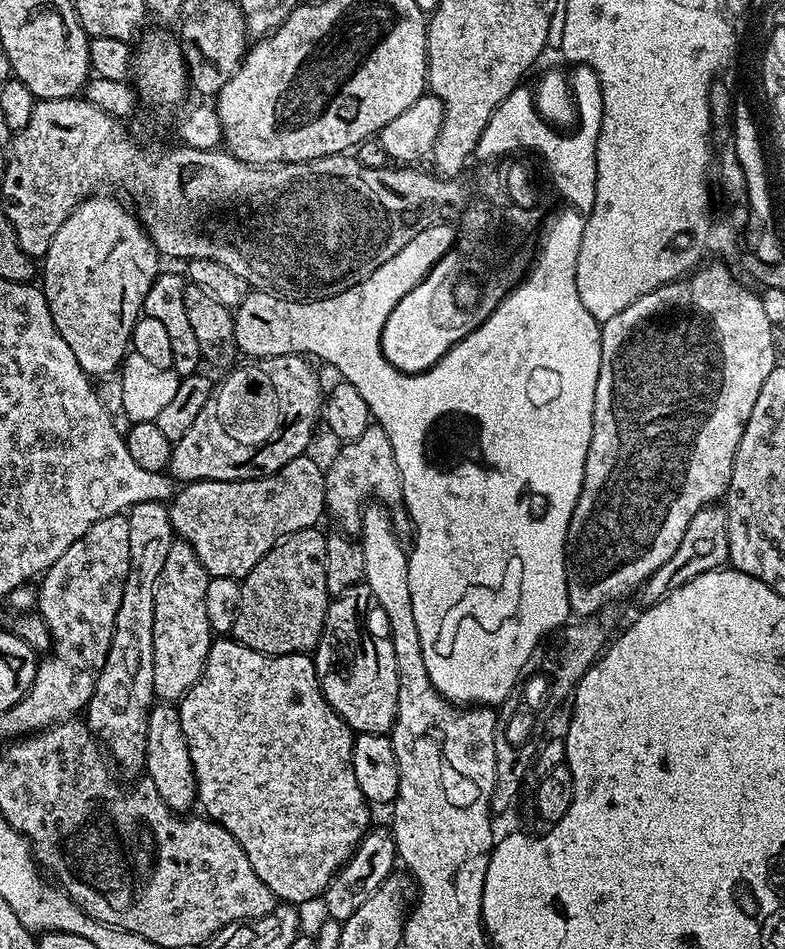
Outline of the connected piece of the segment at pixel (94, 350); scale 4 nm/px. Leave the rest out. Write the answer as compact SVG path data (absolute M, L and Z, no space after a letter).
M97 194L88 197L72 211L72 216L66 218L66 222L62 222L62 226L58 226L58 234L54 234L54 238L50 242L50 250L42 257L42 276L44 272L44 284L42 283L42 291L46 302L50 306L50 318L54 318L54 326L58 330L58 334L62 334L62 338L66 338L66 346L70 346L70 350L74 350L74 358L78 358L78 366L82 366L82 370L89 378L108 378L113 375L121 367L124 357L130 351L132 342L132 331L135 329L136 321L141 318L144 310L144 299L150 290L152 283L156 281L156 277L161 275L162 257L156 251L152 240L143 224L131 211L128 212L116 200L111 200L105 194Z

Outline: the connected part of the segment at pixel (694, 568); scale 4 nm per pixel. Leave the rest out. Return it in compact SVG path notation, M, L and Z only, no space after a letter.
M709 506L698 510L694 518L690 518L690 526L686 526L686 534L682 534L682 542L678 550L674 550L674 558L666 562L651 578L642 585L645 605L656 604L659 600L670 595L678 586L698 578L703 572L714 572L728 564L730 538L728 537L728 514L723 507Z

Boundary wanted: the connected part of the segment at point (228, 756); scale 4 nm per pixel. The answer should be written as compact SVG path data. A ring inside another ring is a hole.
M220 638L213 639L210 650L208 651L208 657L206 658L206 666L202 670L202 674L198 678L198 682L194 682L194 686L190 686L190 690L187 694L178 701L178 707L180 710L180 717L182 718L182 730L186 734L186 742L188 743L188 749L190 750L190 762L194 766L194 774L196 775L196 793L198 795L199 807L204 807L203 811L207 813L211 819L215 820L217 824L220 824L230 834L234 834L234 838L238 842L238 846L242 846L242 850L246 850L246 858L250 858L250 866L254 866L254 874L258 874L258 878L262 878L262 882L266 882L266 886L270 886L270 890L276 895L277 901L287 902L293 906L301 906L307 900L323 897L324 892L328 888L329 882L336 877L337 872L343 864L346 864L352 852L360 844L360 840L367 832L370 831L370 823L368 824L368 811L370 811L370 805L368 799L362 794L362 790L358 790L358 778L354 778L354 762L352 761L352 742L354 739L354 732L348 727L346 721L342 719L328 704L326 698L323 696L323 692L319 686L319 678L316 673L316 666L311 655L303 652L291 652L285 656L267 656L265 652L255 652L250 650L250 646L245 644L239 644L234 638L227 638L228 640L220 640Z

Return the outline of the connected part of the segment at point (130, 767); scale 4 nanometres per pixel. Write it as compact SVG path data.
M147 500L135 504L127 513L130 522L130 574L126 574L126 586L122 586L122 602L118 605L118 618L114 618L114 634L110 638L106 666L102 666L102 674L98 674L96 689L86 709L88 727L106 749L107 755L128 772L144 768L148 715L157 699L154 690L154 590L158 590L158 578L162 575L162 566L174 539L168 509L167 503Z

